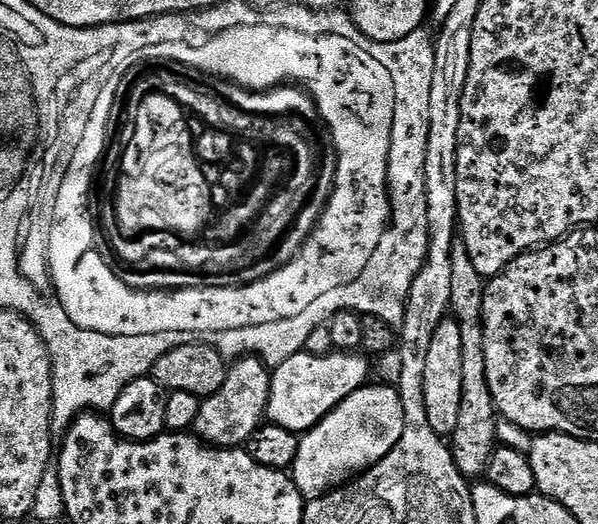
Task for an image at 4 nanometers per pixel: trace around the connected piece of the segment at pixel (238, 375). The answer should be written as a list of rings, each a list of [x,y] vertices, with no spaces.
[[[252,355],[238,359],[229,368],[220,390],[209,399],[201,400],[199,407],[202,408],[194,419],[192,431],[203,443],[211,447],[238,449],[249,444],[253,434],[263,426],[270,400],[270,378],[256,373],[256,367],[258,361]]]

